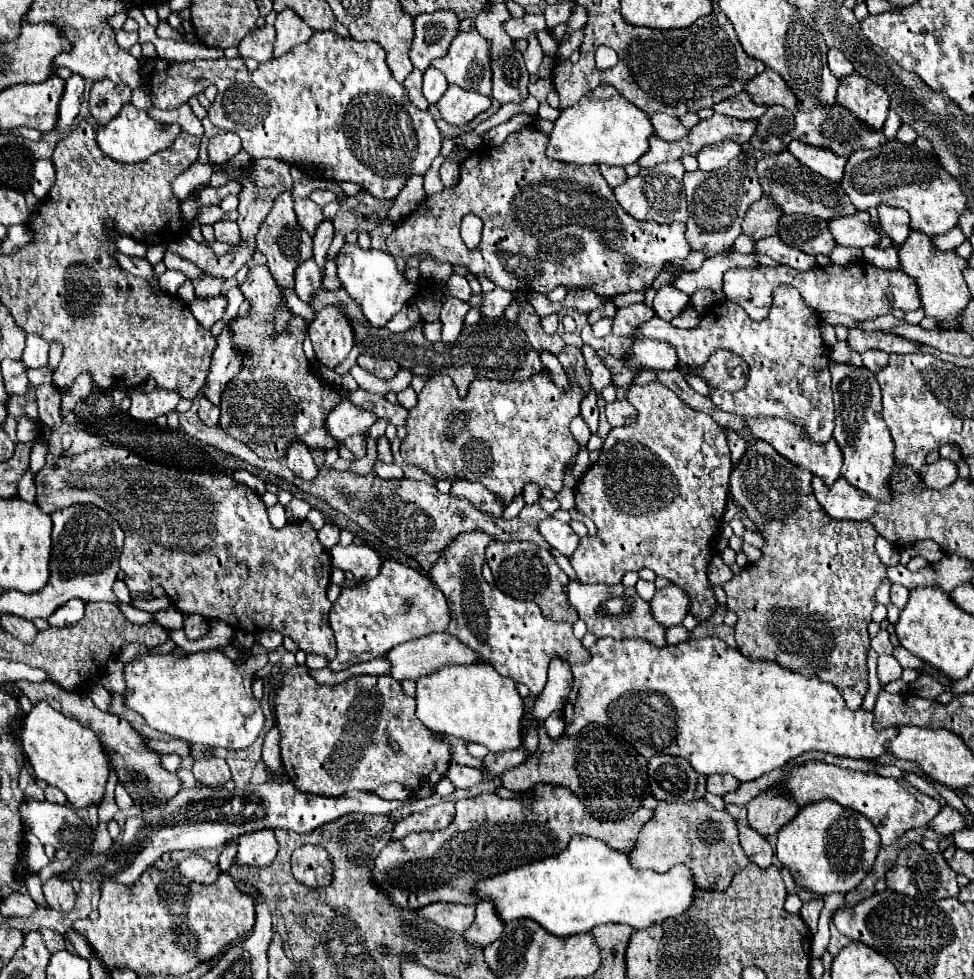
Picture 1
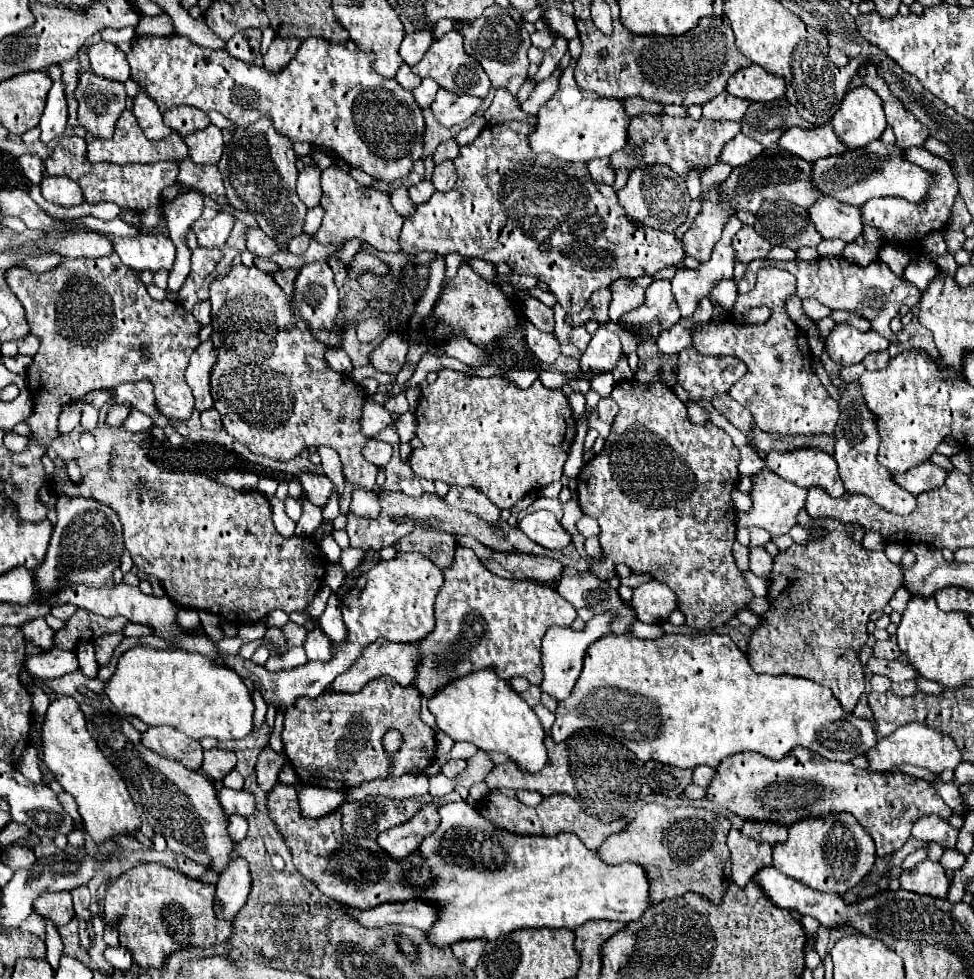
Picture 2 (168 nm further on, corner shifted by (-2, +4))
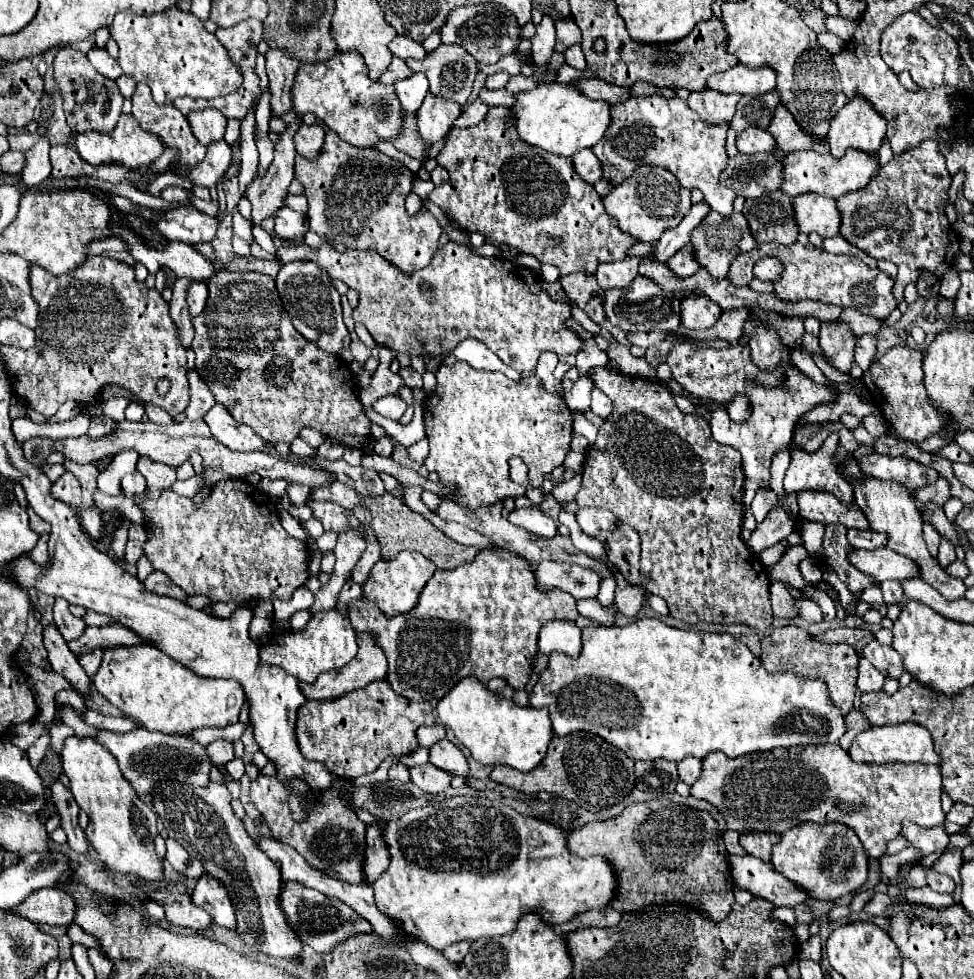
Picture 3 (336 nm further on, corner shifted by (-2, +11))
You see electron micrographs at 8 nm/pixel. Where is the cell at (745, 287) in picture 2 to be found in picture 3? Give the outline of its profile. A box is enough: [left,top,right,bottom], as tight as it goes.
[727,242,897,318]

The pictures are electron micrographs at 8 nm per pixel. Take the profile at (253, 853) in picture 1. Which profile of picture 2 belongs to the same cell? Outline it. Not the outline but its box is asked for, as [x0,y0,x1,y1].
[215,857,251,921]

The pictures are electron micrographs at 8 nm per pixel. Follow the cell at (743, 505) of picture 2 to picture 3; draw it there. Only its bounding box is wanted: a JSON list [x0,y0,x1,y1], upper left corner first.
[751,488,777,522]

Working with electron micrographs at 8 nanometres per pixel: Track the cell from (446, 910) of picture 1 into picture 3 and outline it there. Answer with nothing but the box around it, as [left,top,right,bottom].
[281,882,373,952]

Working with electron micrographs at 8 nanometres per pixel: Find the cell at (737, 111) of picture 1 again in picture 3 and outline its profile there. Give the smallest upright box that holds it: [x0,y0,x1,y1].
[689,90,739,124]

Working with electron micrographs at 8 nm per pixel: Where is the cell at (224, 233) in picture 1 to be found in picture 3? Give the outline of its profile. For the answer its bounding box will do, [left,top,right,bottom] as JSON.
[155,206,219,246]

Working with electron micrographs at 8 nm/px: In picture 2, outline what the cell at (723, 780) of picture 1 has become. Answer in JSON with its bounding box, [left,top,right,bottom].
[693,765,715,787]

